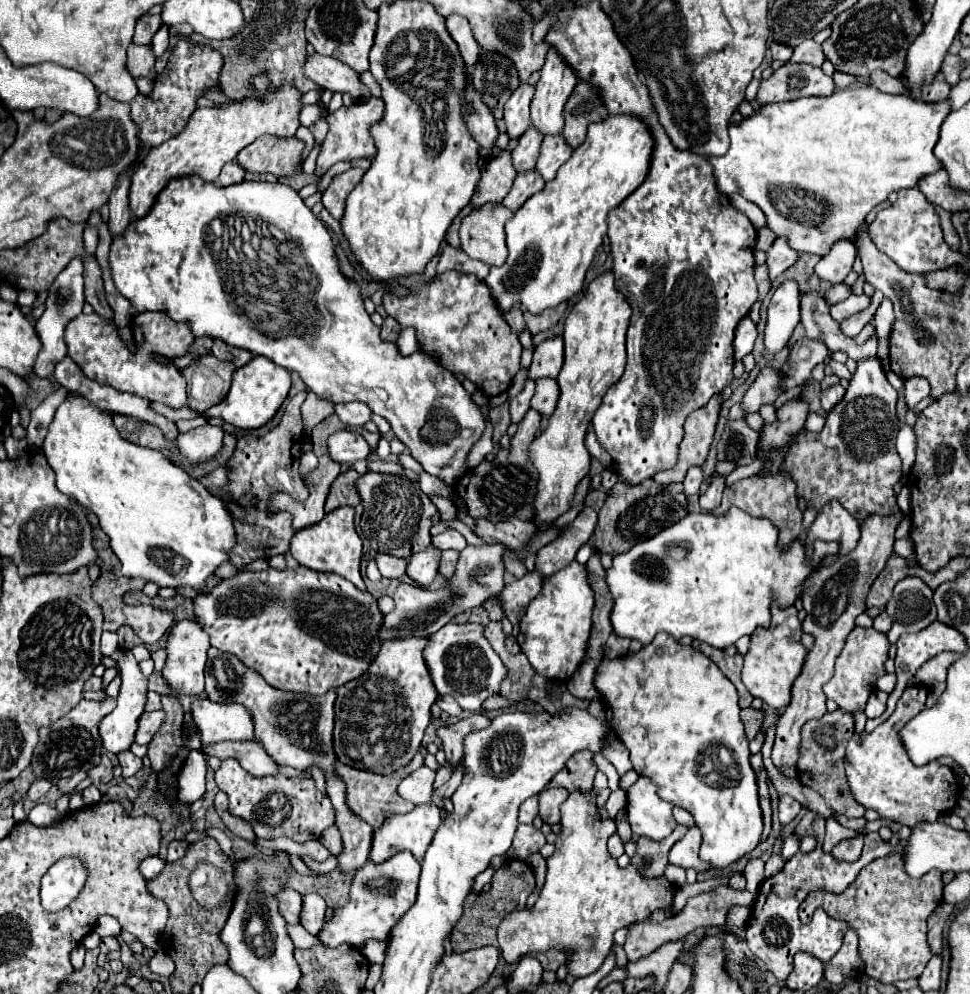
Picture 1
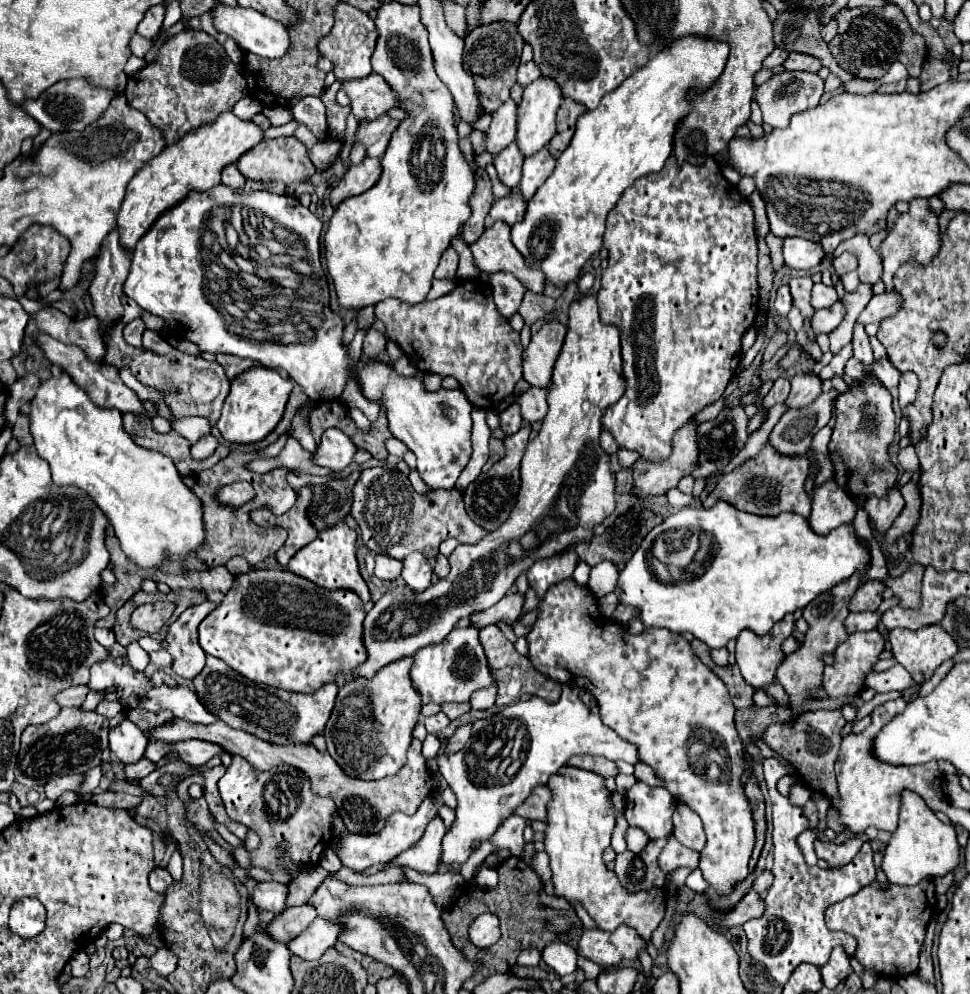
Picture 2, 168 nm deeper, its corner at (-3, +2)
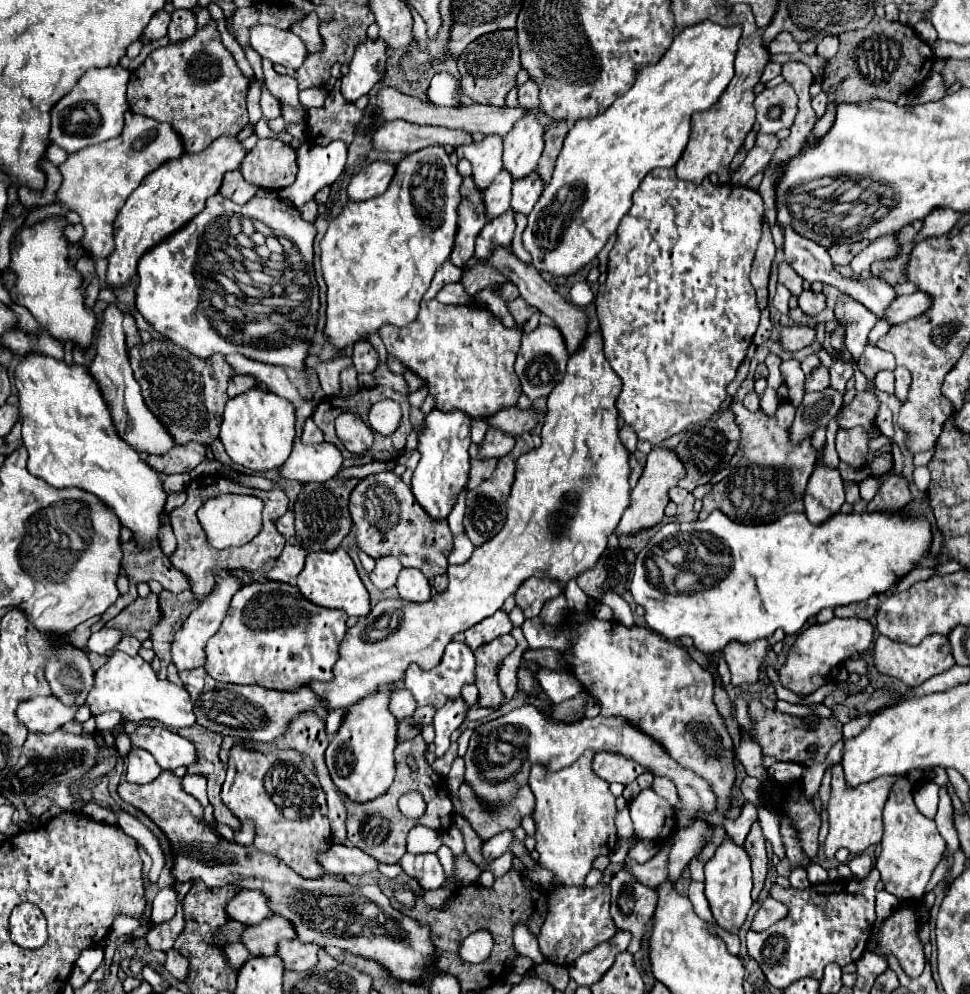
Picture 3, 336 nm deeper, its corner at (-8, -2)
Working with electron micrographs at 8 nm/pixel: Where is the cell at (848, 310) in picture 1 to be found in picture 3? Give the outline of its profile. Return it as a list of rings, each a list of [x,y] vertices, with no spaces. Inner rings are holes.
[[[793,325],[793,327],[783,327],[779,333],[779,341],[781,341],[781,349],[795,353],[807,345],[811,345],[811,341],[815,339],[815,329],[805,327],[805,325]]]

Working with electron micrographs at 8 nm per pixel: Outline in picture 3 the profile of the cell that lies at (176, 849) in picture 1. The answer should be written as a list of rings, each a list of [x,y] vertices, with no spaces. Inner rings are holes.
[[[181,905],[177,907],[177,915],[163,925],[153,925],[147,933],[147,943],[153,951],[169,951],[175,943],[175,939],[179,937],[179,933],[185,927],[185,919],[183,919],[183,909]]]

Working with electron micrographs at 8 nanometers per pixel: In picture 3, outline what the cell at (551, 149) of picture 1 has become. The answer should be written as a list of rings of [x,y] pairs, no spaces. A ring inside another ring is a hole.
[[[531,173],[529,177],[513,183],[513,201],[511,211],[529,215],[533,205],[537,203],[539,195],[543,191],[543,181],[537,177],[537,173]]]

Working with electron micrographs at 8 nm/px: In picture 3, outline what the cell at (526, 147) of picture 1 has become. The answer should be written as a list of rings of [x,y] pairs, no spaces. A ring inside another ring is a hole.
[[[501,171],[501,173],[493,179],[493,183],[483,191],[487,221],[491,221],[491,219],[503,215],[503,213],[509,209],[511,187],[513,187],[513,179],[509,177],[507,171]]]

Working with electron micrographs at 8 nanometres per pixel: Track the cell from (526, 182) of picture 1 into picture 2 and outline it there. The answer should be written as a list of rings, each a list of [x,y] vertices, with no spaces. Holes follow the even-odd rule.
[[[512,191],[510,195],[496,199],[488,217],[486,217],[486,227],[490,227],[498,219],[506,221],[508,225],[522,221],[524,211],[526,211],[526,203],[528,203],[528,199],[524,199],[520,191]]]

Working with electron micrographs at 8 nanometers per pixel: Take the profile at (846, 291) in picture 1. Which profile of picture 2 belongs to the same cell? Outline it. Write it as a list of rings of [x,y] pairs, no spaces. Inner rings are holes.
[[[816,283],[812,287],[812,307],[822,309],[822,307],[832,307],[838,301],[838,293],[834,287],[826,287],[824,283]]]

